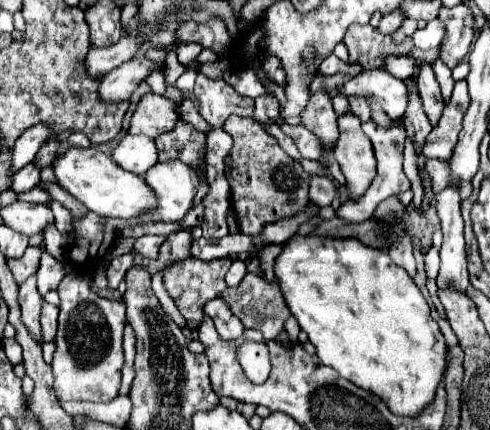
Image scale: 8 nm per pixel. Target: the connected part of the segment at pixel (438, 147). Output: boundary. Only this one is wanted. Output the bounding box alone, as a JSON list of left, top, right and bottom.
[423,82,469,162]

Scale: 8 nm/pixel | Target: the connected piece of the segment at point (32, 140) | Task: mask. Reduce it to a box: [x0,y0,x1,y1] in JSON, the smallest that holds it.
[9,126,53,184]

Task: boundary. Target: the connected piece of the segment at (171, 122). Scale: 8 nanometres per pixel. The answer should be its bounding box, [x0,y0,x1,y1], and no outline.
[129,94,179,138]

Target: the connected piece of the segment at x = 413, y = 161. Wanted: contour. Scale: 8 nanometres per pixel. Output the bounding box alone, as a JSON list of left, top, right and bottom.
[403,138,424,207]

